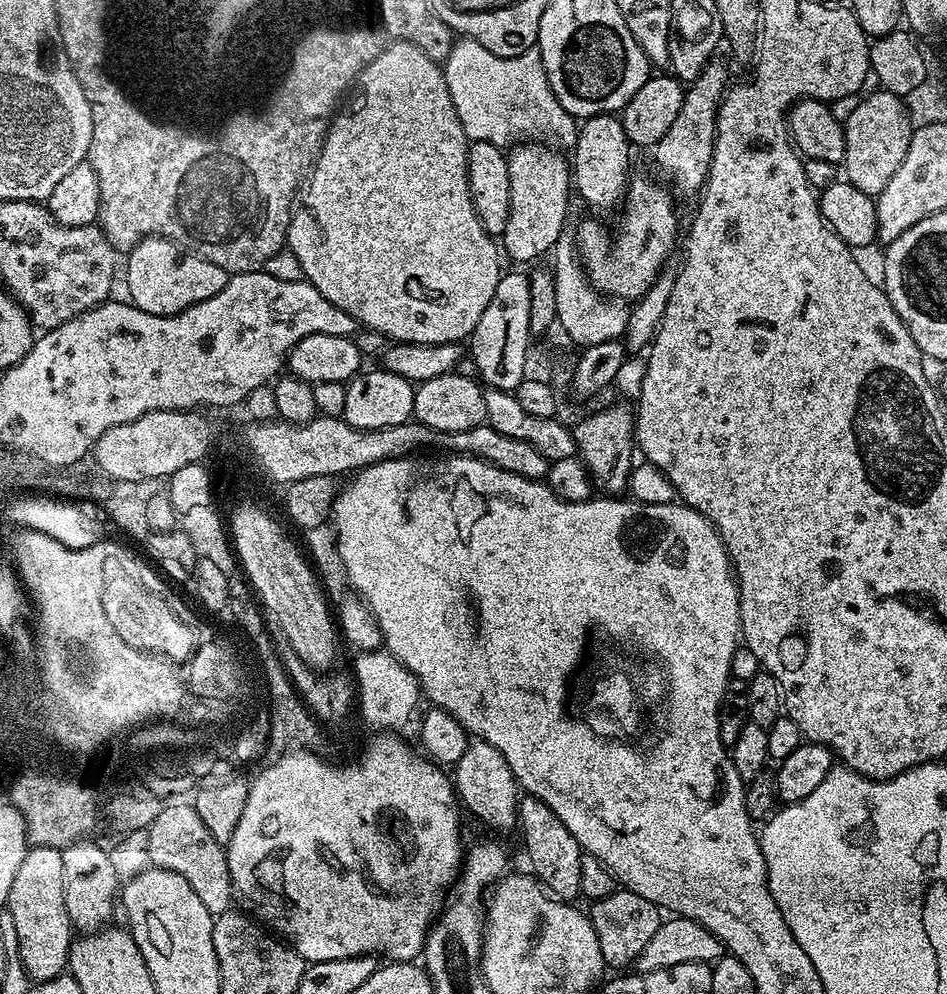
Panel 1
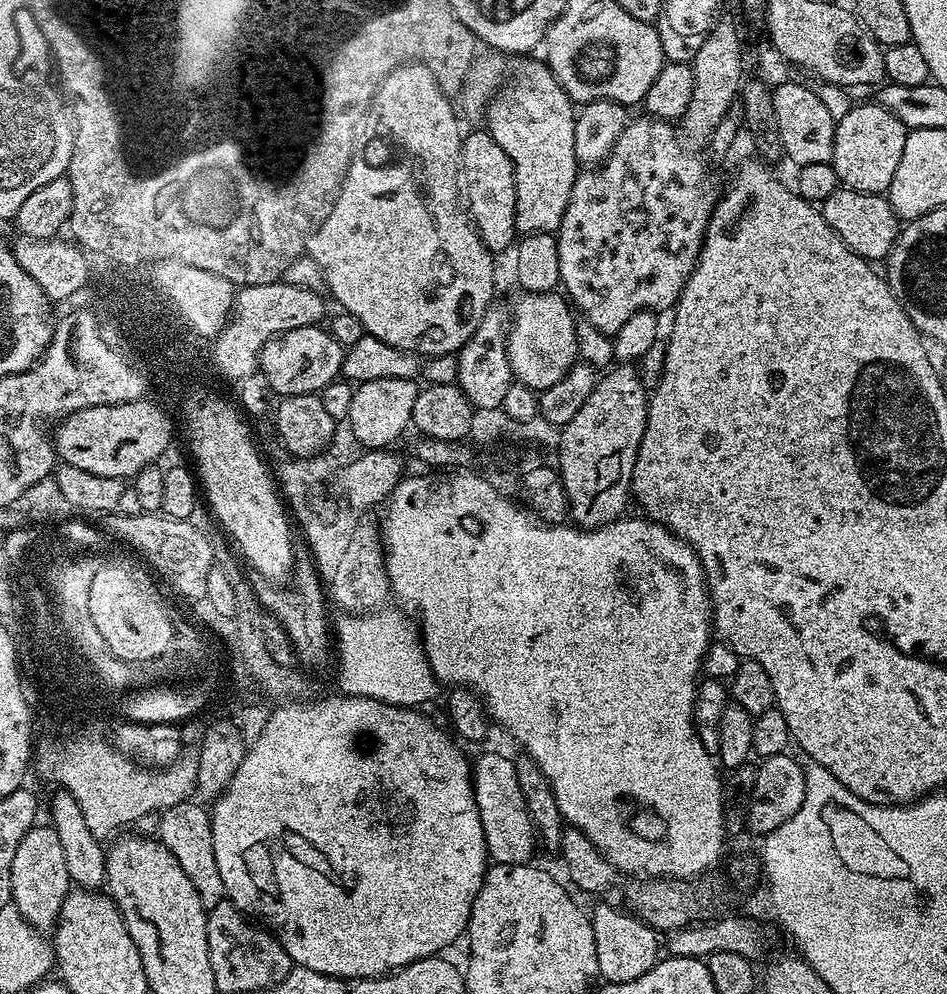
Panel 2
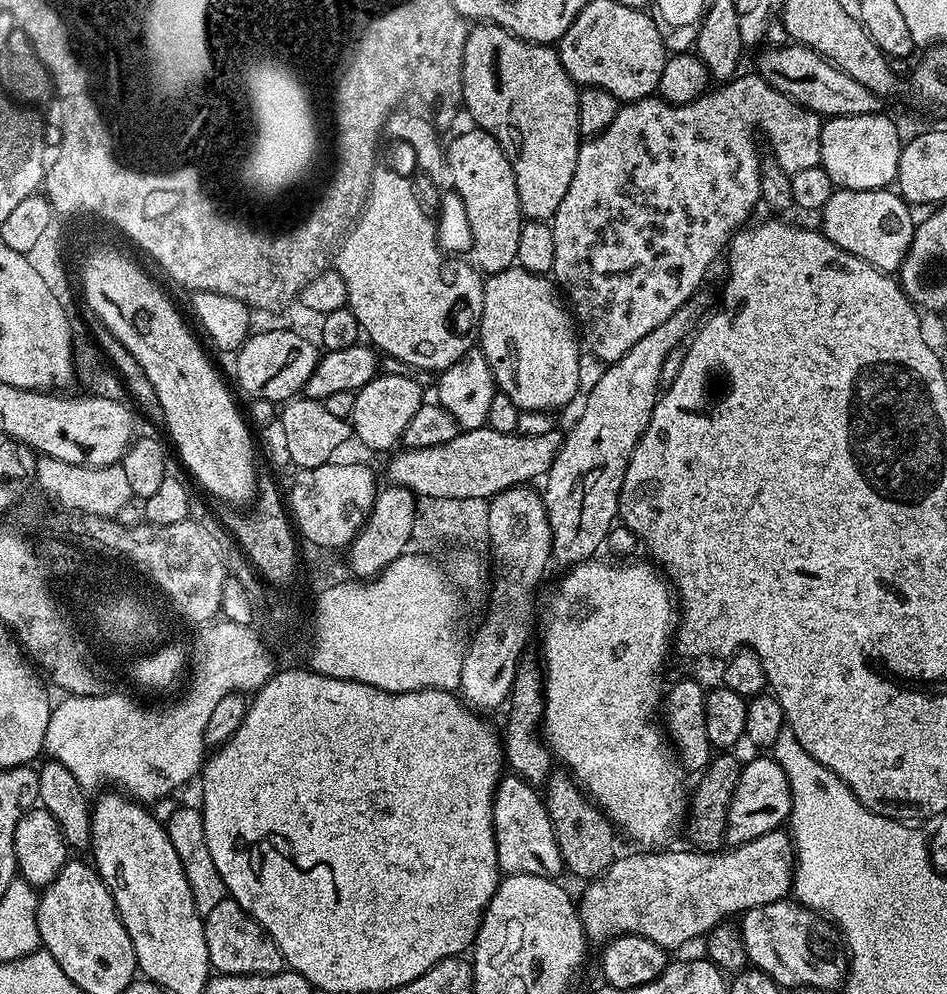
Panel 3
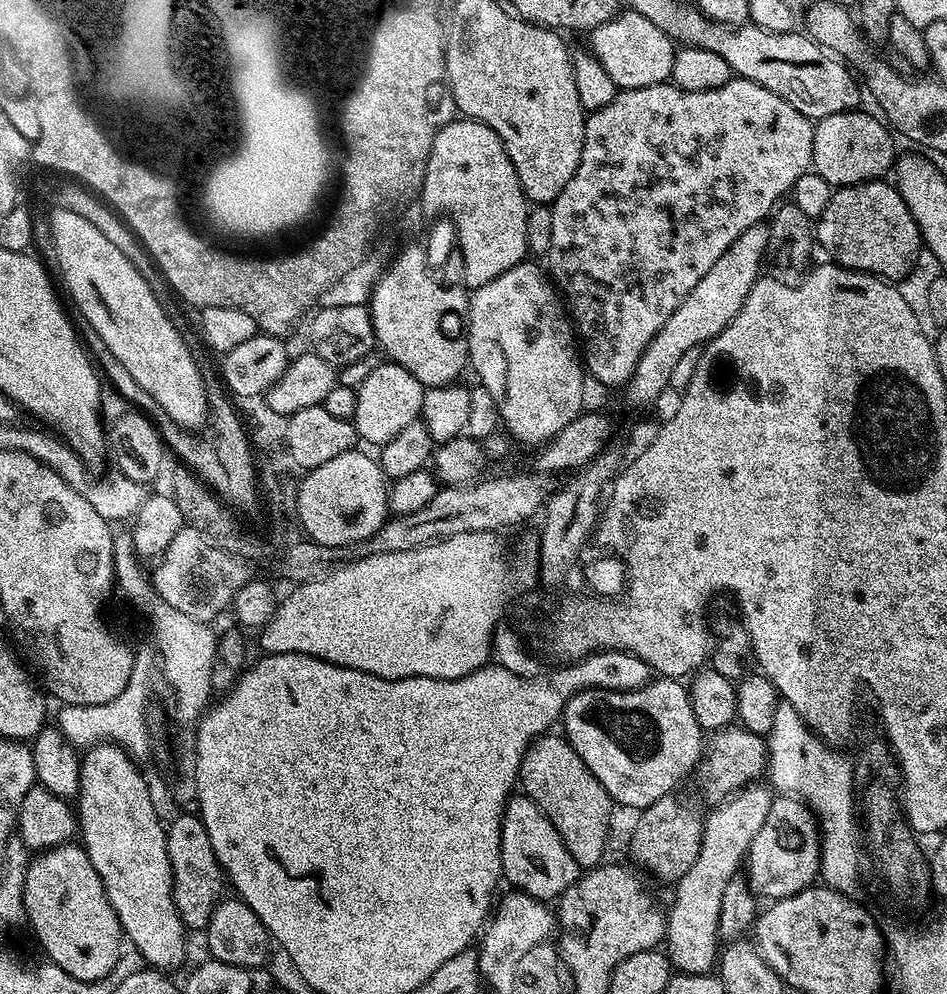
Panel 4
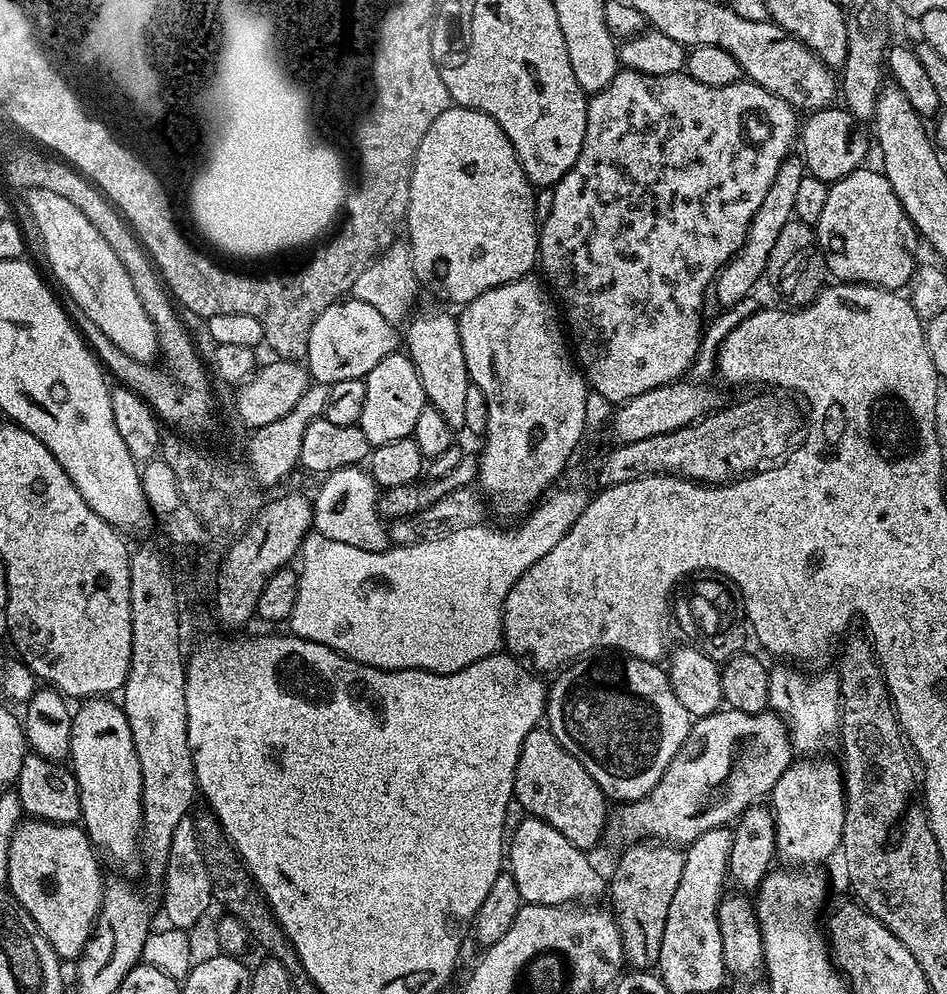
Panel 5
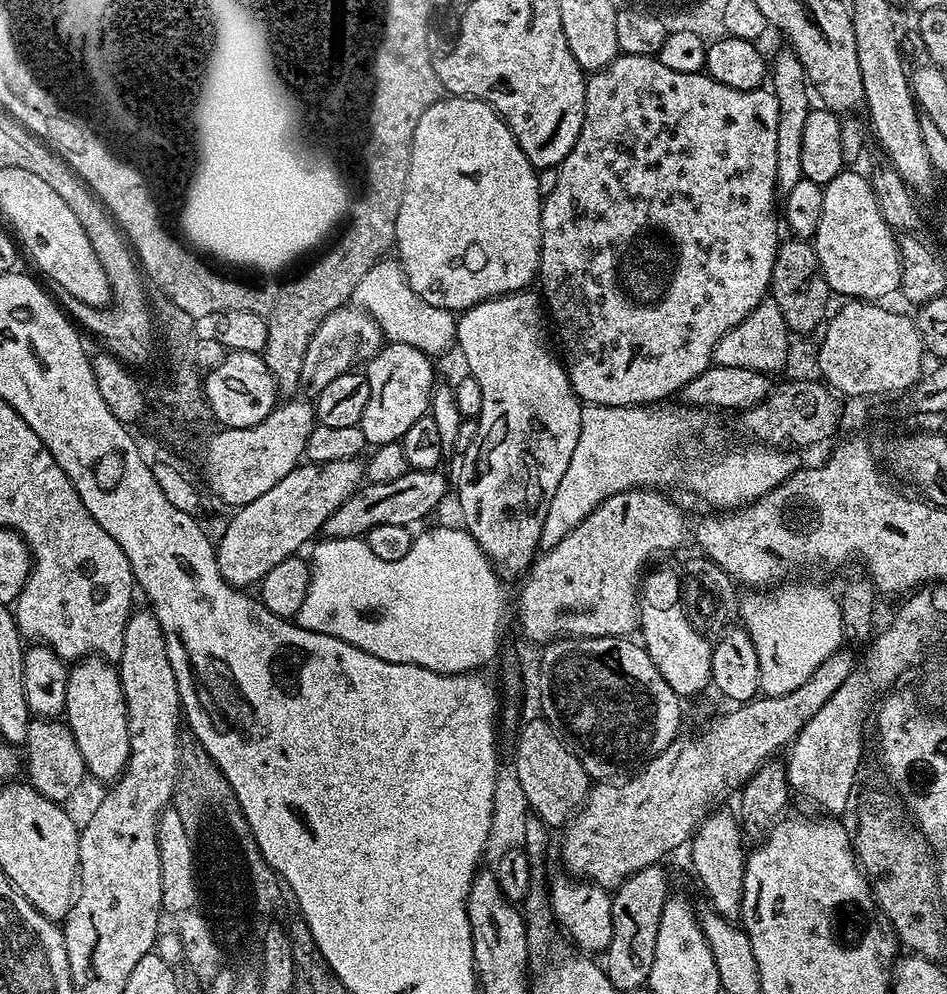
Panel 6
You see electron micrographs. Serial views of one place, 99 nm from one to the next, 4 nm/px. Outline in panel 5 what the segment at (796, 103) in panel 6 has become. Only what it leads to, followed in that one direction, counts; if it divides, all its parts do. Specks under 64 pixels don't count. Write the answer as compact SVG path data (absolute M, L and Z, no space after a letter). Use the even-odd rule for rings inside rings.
M790 154L786 157L782 166L778 168L778 174L774 174L774 182L770 182L770 190L766 190L766 198L762 198L762 206L758 206L758 214L754 214L750 222L744 245L716 274L714 296L716 292L716 300L720 303L721 309L730 308L742 299L753 295L752 287L759 280L765 279L770 250L774 250L774 242L778 239L782 226L786 226L786 222L790 222L795 217L794 202L804 175L806 175L804 157L800 154Z

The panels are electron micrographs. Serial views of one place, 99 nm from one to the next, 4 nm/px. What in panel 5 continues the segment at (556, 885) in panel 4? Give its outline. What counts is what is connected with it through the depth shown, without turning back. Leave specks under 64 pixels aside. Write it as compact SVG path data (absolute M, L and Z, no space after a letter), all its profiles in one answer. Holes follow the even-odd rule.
M523 817L523 821L511 831L508 840L506 856L508 859L508 870L516 882L521 901L536 905L560 905L572 904L575 902L592 902L596 896L606 890L606 878L598 872L592 864L589 856L583 849L580 849L572 842L566 841L562 834L558 833L549 823L542 822L536 817Z

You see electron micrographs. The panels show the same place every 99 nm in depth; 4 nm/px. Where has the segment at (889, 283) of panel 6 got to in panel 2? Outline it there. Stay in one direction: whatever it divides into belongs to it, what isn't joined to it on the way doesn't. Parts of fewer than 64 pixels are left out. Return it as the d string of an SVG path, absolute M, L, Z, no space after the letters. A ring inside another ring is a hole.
M846 187L837 188L822 205L826 222L846 242L850 250L854 250L861 258L869 262L883 261L896 244L902 227L896 212L890 206L887 195L875 192L855 192Z

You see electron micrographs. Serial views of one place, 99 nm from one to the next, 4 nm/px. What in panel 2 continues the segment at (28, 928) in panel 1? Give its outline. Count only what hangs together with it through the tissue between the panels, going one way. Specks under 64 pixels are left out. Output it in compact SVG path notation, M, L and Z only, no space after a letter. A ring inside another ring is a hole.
M32 827L22 838L22 842L18 842L18 850L14 850L14 862L10 866L12 887L10 902L30 926L44 934L56 927L62 902L70 891L70 881L66 870L66 857L62 851L62 841L52 827L40 827Z

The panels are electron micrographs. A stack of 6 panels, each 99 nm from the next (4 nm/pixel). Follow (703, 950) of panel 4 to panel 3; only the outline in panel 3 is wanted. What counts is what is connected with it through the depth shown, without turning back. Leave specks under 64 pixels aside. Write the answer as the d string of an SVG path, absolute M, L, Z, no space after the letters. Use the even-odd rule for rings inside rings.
M760 754L757 760L743 765L732 801L728 807L728 825L725 841L729 845L739 846L754 838L762 838L762 834L775 832L785 827L786 821L792 815L792 795L790 782L786 778L786 770L778 766L771 755Z

